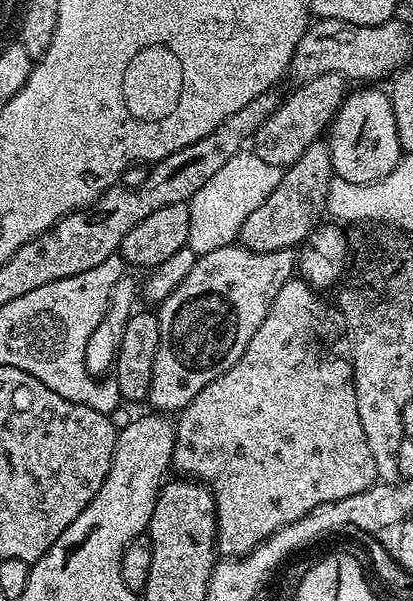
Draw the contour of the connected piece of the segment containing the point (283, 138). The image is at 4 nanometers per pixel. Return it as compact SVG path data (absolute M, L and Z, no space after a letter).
M320 74L320 78L305 81L291 96L287 95L276 114L260 126L252 141L252 151L272 166L283 170L289 168L329 129L347 95L348 81L341 74Z

